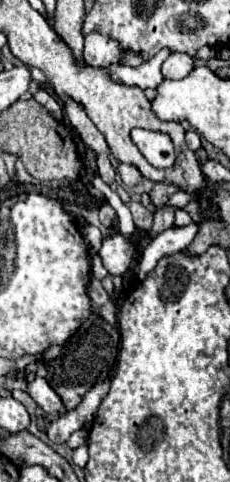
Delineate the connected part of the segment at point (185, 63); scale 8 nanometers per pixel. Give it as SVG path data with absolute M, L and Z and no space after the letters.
M174 52L174 54L170 54L170 58L164 60L162 76L178 80L178 78L188 76L192 72L192 68L194 68L194 58L192 56L186 56L184 52Z

